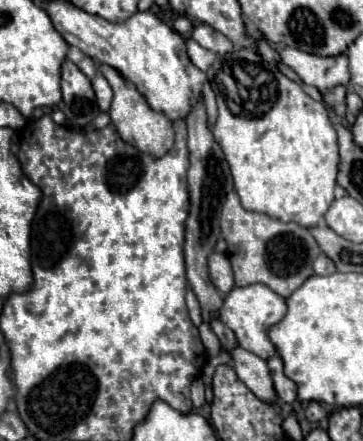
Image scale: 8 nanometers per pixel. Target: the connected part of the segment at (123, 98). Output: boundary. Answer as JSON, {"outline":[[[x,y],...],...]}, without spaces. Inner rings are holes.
{"outline":[[[97,64],[97,68],[101,70],[101,74],[107,78],[107,82],[113,88],[113,102],[109,108],[109,116],[111,116],[111,122],[115,124],[121,140],[145,154],[151,154],[153,158],[165,156],[173,148],[173,138],[175,138],[173,122],[165,114],[153,112],[149,108],[147,100],[137,92],[137,88],[129,80],[125,80],[115,68],[105,66],[105,64]]]}

